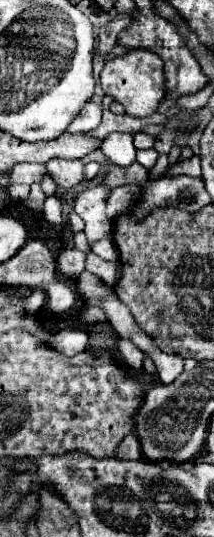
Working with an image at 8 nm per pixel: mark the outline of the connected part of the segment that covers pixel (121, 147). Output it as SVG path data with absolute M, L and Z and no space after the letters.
M109 133L101 141L101 151L112 163L127 167L129 163L135 161L133 135L129 135L129 133Z

